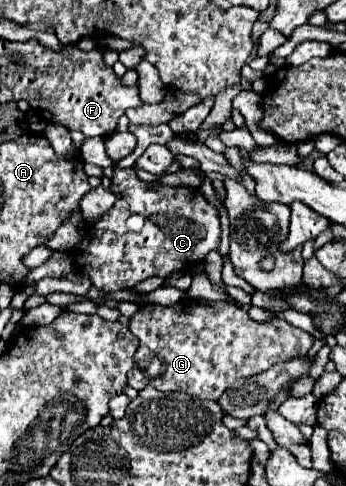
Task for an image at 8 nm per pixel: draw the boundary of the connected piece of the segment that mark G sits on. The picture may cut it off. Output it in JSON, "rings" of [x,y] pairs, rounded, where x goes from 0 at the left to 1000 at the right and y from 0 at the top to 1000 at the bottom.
{"rings":[[[535,615],[506,628],[448,628],[408,623],[396,644],[373,656],[379,685],[408,702],[396,726],[384,730],[390,755],[373,763],[373,792],[396,805],[419,796],[448,796],[460,805],[523,805],[558,809],[575,821],[633,821],[645,805],[702,776],[731,776],[743,767],[772,763],[795,747],[841,743],[853,735],[882,735],[905,710],[905,693],[824,656],[795,652],[795,660],[743,665],[720,656],[702,632],[685,632],[656,619],[558,619]]]}

